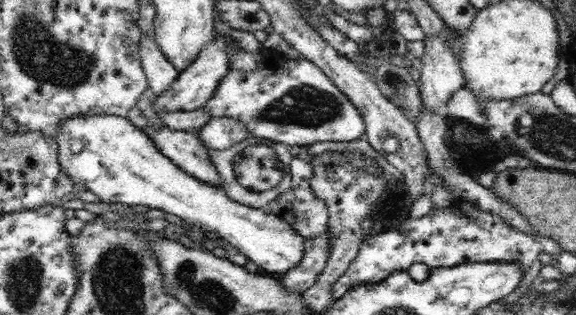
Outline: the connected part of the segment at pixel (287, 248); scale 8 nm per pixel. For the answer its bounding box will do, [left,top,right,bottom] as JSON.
[58,113,305,277]

